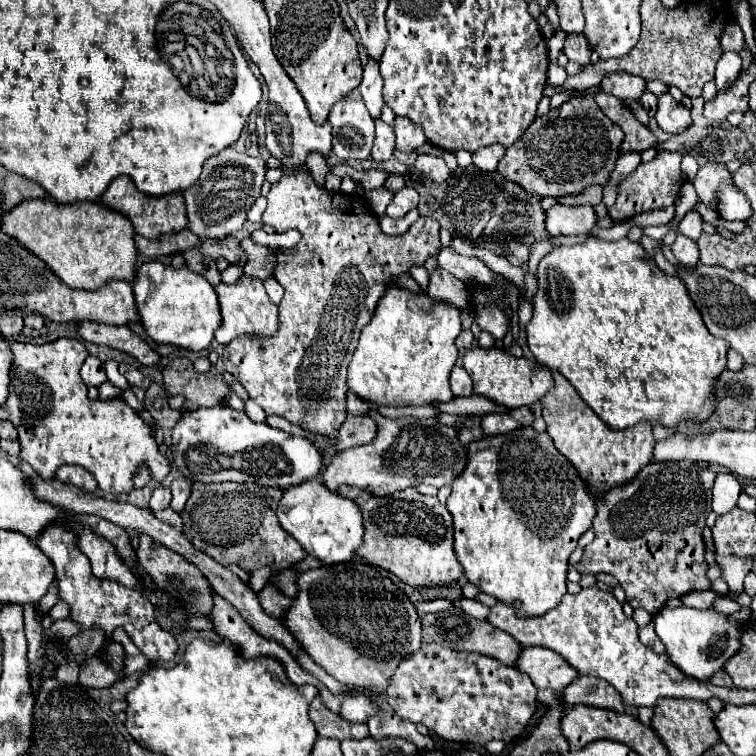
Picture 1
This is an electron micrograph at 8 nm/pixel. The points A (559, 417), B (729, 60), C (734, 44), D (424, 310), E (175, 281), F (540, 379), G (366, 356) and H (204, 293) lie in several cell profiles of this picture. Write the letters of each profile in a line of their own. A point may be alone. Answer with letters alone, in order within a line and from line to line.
A
B
C
D G
E H
F

